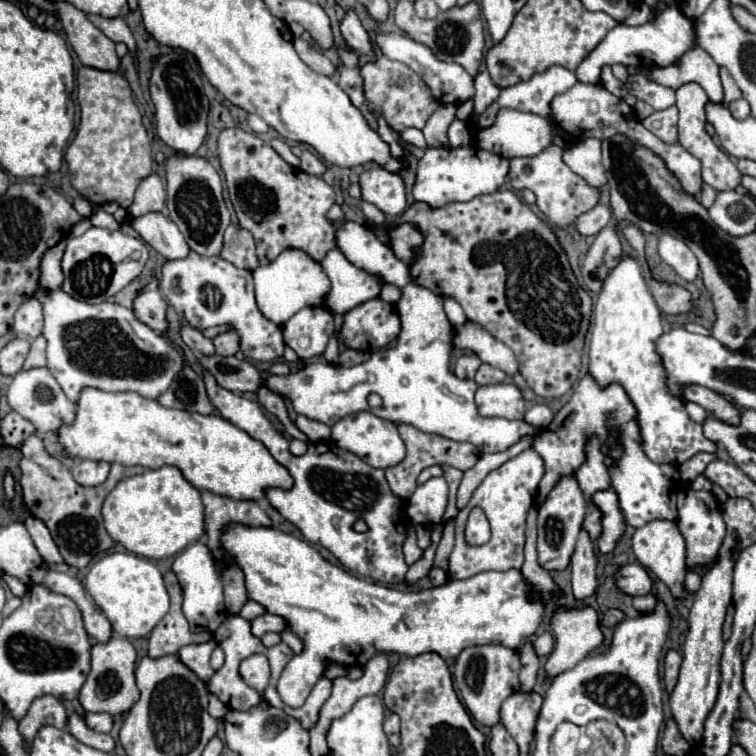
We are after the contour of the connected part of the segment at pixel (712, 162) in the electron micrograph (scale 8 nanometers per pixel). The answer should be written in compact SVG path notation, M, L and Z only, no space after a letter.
M685 83L683 87L679 87L679 91L675 91L677 95L677 109L679 109L679 143L697 159L701 159L703 163L703 181L707 185L711 185L717 191L729 191L735 189L741 181L741 173L735 167L735 163L731 161L731 157L727 153L723 153L713 139L705 133L705 111L703 105L707 101L707 93L703 91L703 87L699 87L697 83Z

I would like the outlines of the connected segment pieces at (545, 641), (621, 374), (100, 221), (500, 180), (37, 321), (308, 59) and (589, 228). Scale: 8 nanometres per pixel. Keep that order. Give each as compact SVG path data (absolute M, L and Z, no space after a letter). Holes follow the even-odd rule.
M541 633L541 635L533 641L533 647L535 647L535 653L537 653L539 657L545 657L545 655L549 655L549 653L553 651L555 639L553 639L551 633Z
M623 257L619 261L619 265L607 275L607 279L603 281L603 289L599 293L599 299L595 303L593 315L595 315L595 323L593 323L591 343L589 343L589 375L597 381L597 385L601 389L605 389L613 383L619 383L625 389L627 397L631 399L631 403L637 409L641 449L645 451L645 455L653 463L681 465L697 453L703 453L703 451L705 453L715 453L717 445L703 435L703 429L701 429L699 423L689 419L683 399L677 397L677 395L671 395L671 391L667 389L667 371L665 371L663 359L661 359L661 355L657 353L657 347L655 347L659 335L663 335L661 311L659 311L651 291L647 289L647 283L641 275L641 265L635 259ZM675 447L679 449L679 453L673 453Z
M103 209L95 211L95 213L93 213L91 217L89 217L89 221L91 221L91 225L95 225L95 227L107 227L107 229L119 229L119 225L117 225L117 221L113 219L113 215L105 213Z
M477 145L469 147L429 147L417 163L417 181L413 187L415 201L425 201L431 207L443 207L451 201L471 201L475 195L495 193L505 185L509 161Z
M31 297L15 313L13 329L17 335L39 337L43 333L43 305Z
M295 39L295 51L299 53L299 57L317 73L321 75L327 75L331 77L335 73L335 65L319 51L319 49L313 49L313 45L305 39Z
M599 203L591 211L579 215L579 219L575 219L573 225L577 227L579 235L589 237L589 235L597 235L609 221L611 221L611 209Z

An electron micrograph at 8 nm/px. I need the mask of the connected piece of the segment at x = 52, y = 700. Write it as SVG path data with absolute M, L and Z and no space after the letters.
M53 695L35 699L31 703L27 715L19 721L19 731L25 737L27 745L31 743L31 739L35 737L35 733L39 731L41 725L53 725L57 729L65 729L65 725L67 725L67 711L65 711L63 703Z

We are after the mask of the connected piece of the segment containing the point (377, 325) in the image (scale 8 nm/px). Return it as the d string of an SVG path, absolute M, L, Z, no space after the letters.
M371 299L345 313L341 337L349 349L377 351L397 339L399 327L395 307L381 299Z

